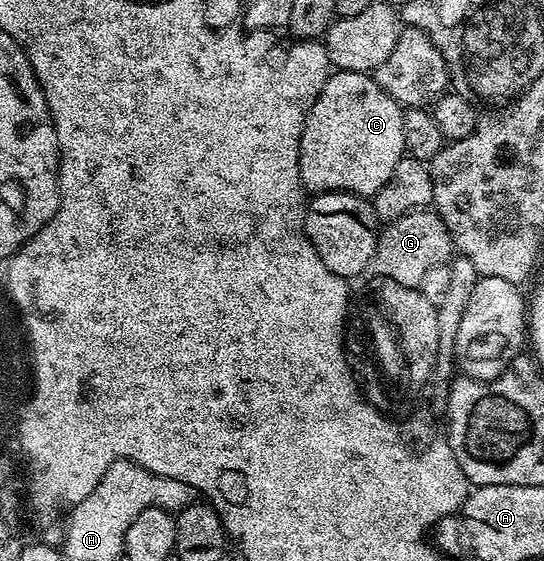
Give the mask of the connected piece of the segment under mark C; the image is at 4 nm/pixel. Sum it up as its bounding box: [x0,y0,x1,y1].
[298,71,406,199]

